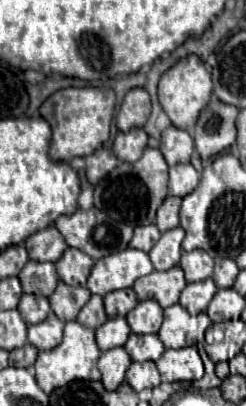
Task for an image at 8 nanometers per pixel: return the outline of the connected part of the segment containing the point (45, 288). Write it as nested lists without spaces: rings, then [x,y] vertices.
[[[30,260],[18,274],[22,290],[34,296],[50,296],[56,290],[58,274],[52,262],[34,262]]]

